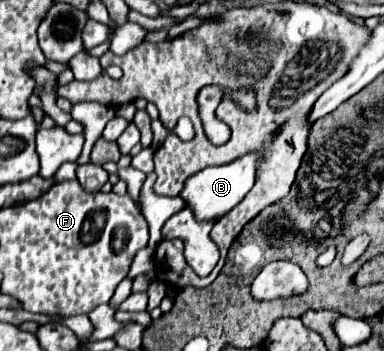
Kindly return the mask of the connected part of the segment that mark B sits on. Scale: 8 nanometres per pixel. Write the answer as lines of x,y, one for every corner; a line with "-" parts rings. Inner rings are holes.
247,153
237,157
235,161
227,163
227,165
217,165
217,167
207,167
199,173
195,173
191,179
187,179
181,197
191,205
191,209
195,211
197,219
219,219
225,213
229,213
237,203
241,203
241,199
251,191
253,183
255,183
255,175
257,175
257,167
259,167
259,157
261,153

